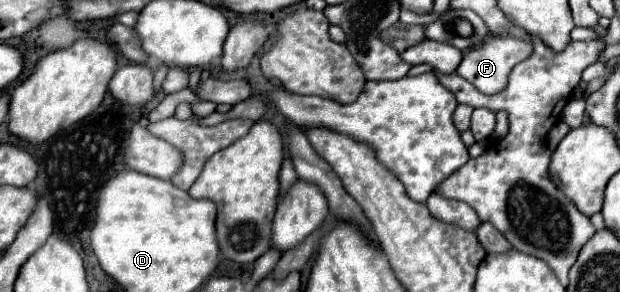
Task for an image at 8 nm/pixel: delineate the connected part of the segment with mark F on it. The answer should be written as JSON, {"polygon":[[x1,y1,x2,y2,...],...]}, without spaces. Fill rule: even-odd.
{"polygon":[[488,36,488,42,484,42,484,46,478,46,478,48,464,52,464,60,460,62,456,74,466,78,482,94,494,96,494,94,500,94,508,86,510,70,518,62,528,58,530,54,532,54,530,42,524,42,524,40,518,40,518,38,492,38,492,36]]}

